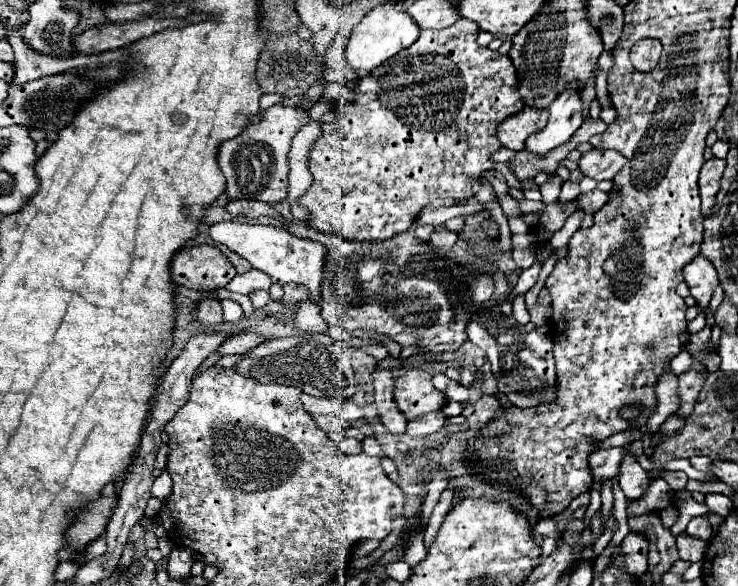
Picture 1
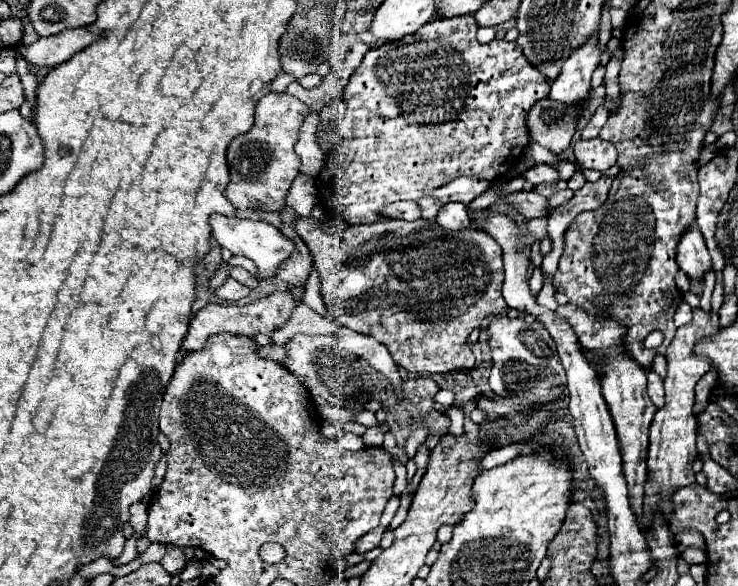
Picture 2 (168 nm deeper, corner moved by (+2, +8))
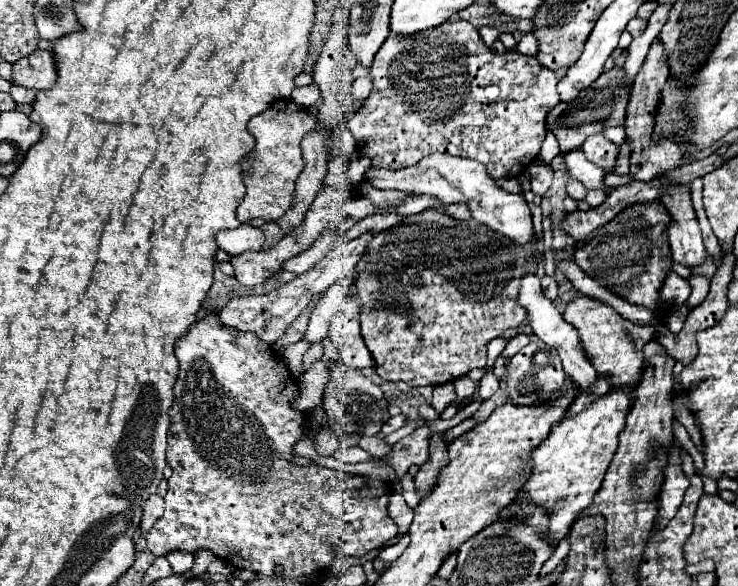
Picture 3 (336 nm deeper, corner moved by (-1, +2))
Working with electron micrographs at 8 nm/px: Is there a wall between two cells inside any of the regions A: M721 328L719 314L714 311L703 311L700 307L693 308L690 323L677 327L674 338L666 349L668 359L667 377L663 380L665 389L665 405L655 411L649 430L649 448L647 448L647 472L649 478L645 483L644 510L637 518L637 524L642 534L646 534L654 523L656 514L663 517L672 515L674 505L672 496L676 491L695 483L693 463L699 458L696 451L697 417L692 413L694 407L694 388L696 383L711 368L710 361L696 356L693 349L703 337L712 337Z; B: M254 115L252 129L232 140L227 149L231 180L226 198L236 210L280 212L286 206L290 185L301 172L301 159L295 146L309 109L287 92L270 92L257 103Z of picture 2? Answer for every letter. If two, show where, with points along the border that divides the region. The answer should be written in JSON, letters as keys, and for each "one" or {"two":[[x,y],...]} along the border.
{"A":"one","B":"one"}

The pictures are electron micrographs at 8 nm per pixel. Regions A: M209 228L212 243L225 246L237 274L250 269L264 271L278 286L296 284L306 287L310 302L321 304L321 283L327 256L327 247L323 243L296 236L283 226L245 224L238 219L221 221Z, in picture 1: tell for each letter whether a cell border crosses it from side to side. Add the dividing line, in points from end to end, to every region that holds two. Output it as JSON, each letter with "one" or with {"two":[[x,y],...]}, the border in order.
{"A":{"two":[[227,251],[231,249],[241,255],[253,268]]}}

